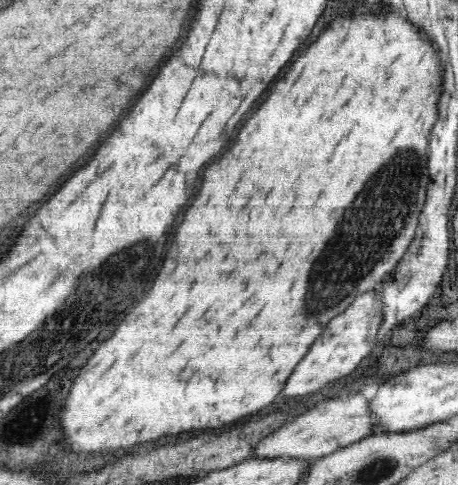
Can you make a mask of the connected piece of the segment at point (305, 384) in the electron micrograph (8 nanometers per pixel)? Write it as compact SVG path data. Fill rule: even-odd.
M377 287L360 294L342 314L330 320L322 336L318 336L310 352L302 358L302 362L294 368L288 382L284 384L284 390L281 392L283 399L310 396L321 388L326 388L330 382L334 383L334 380L344 378L358 369L360 362L368 356L372 346L378 342L378 328L382 324L382 307L379 296L375 294L376 289Z

